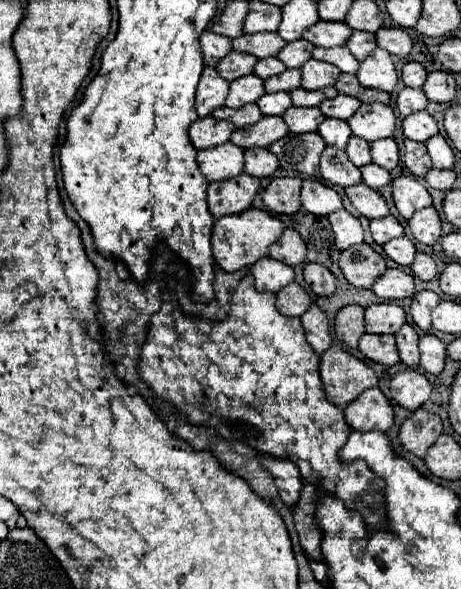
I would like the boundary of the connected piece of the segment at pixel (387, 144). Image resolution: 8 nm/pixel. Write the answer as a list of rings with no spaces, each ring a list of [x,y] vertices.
[[[392,137],[374,141],[370,145],[370,155],[372,155],[372,163],[376,163],[376,165],[388,169],[388,171],[392,171],[398,165],[398,159],[400,159],[398,145],[396,145],[396,141]]]

